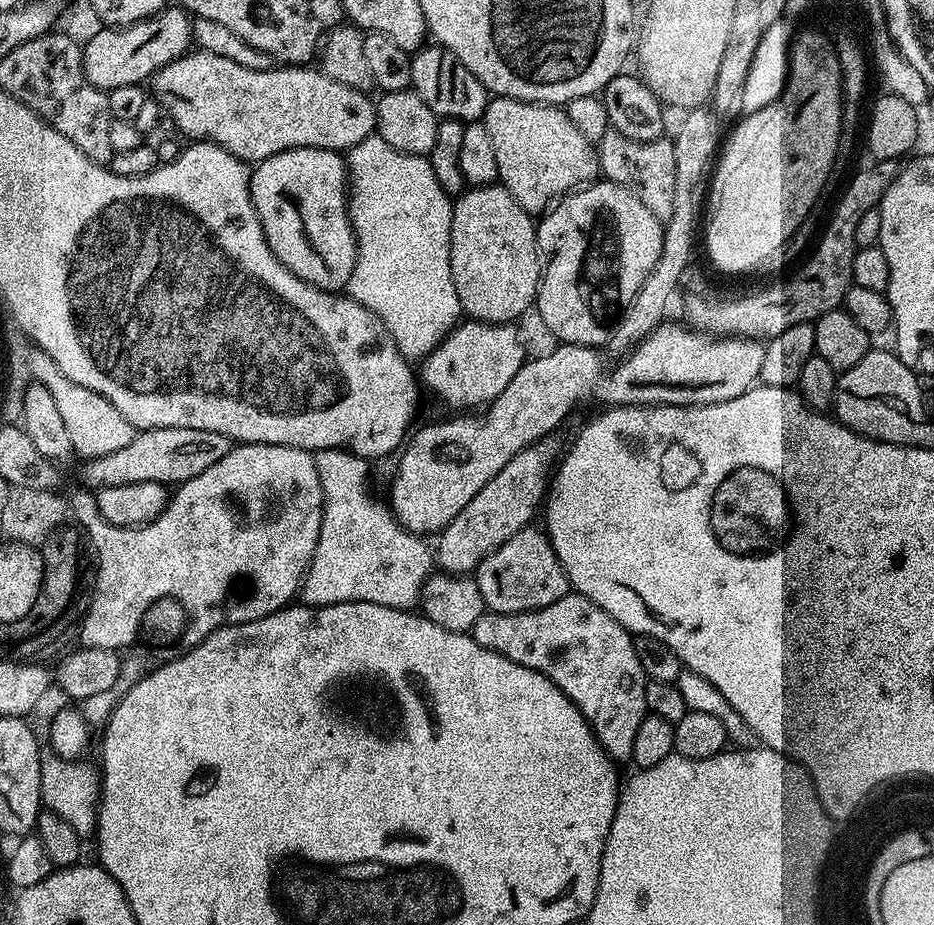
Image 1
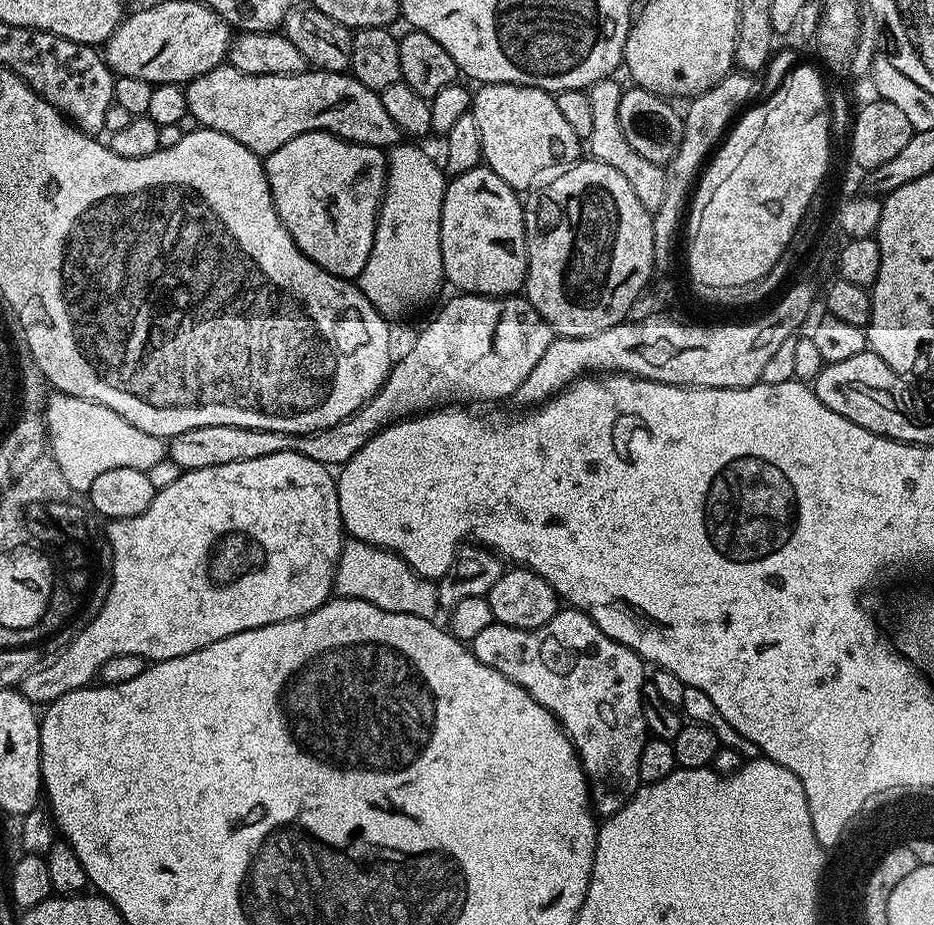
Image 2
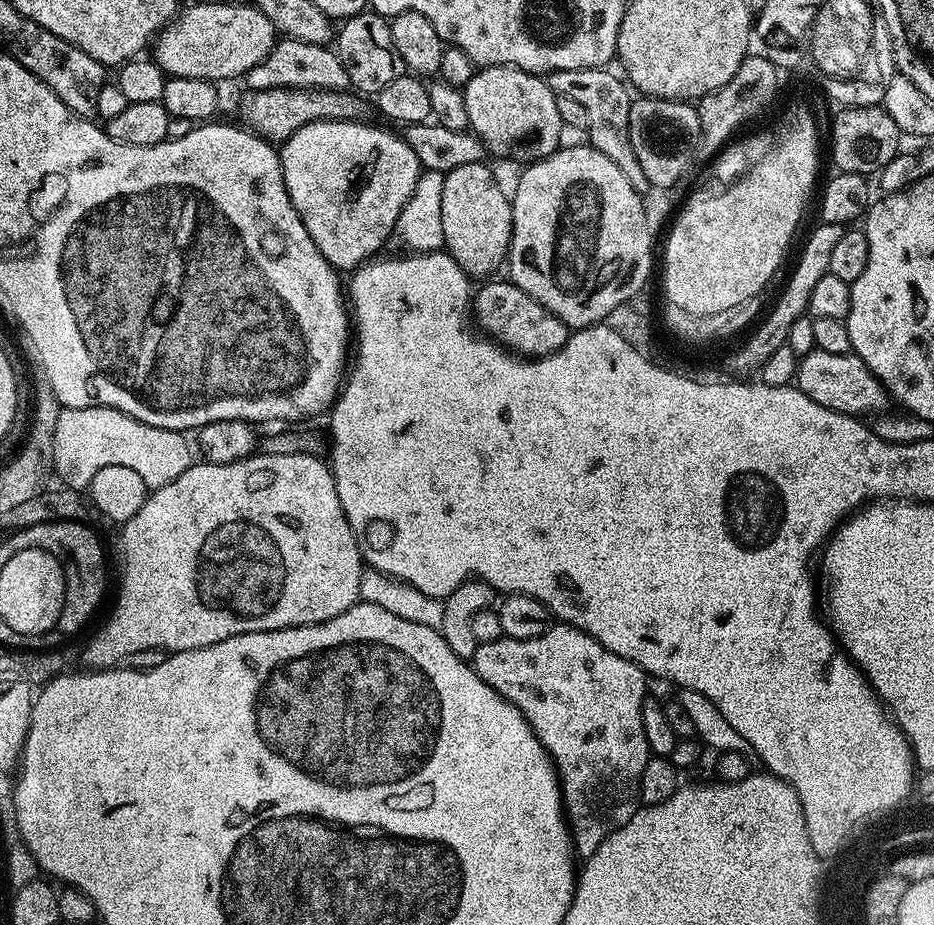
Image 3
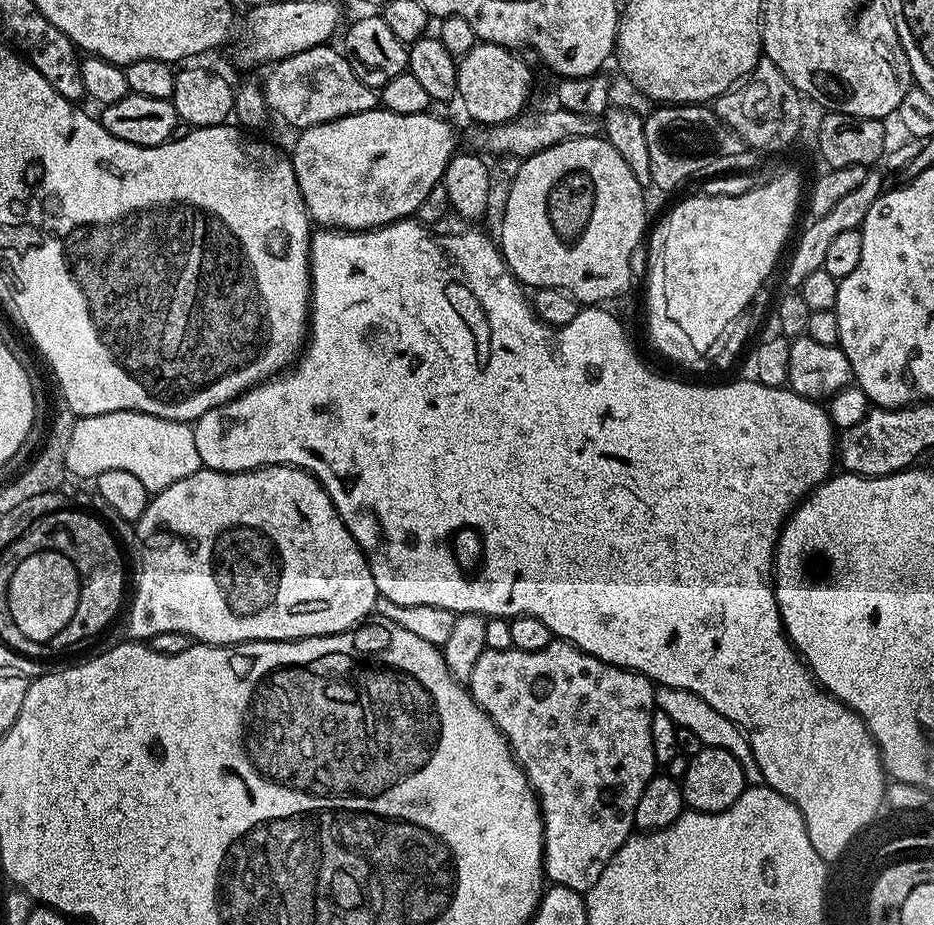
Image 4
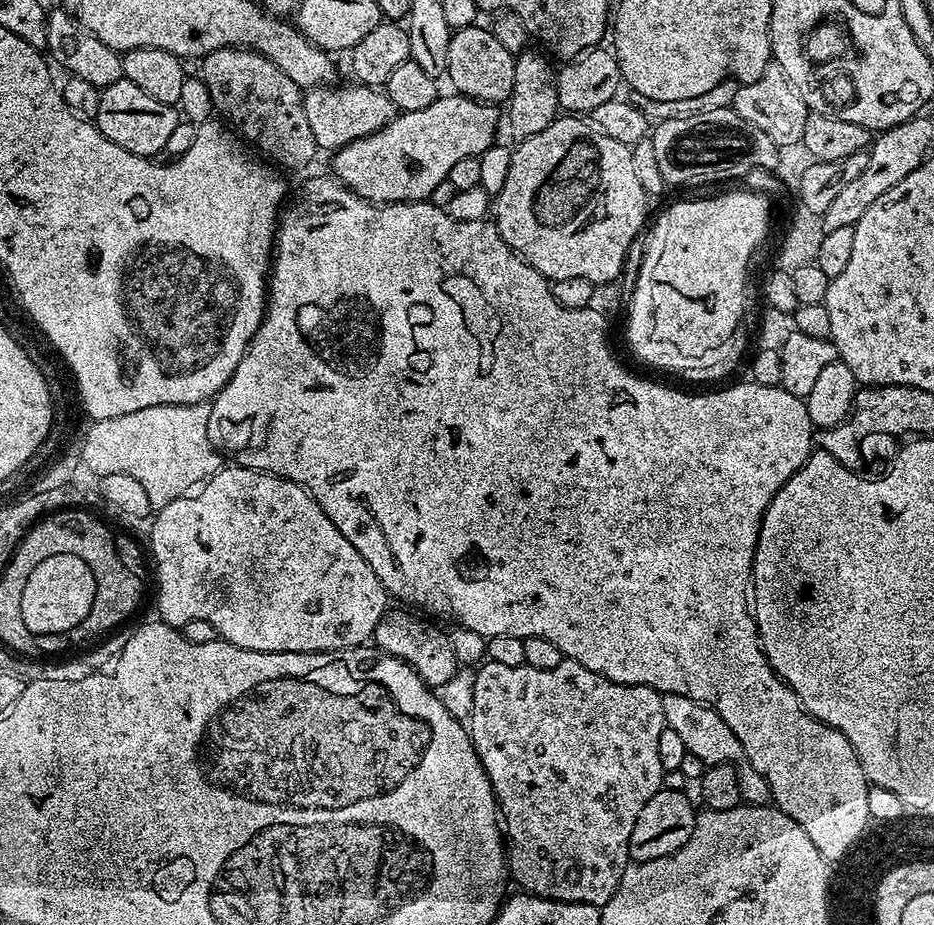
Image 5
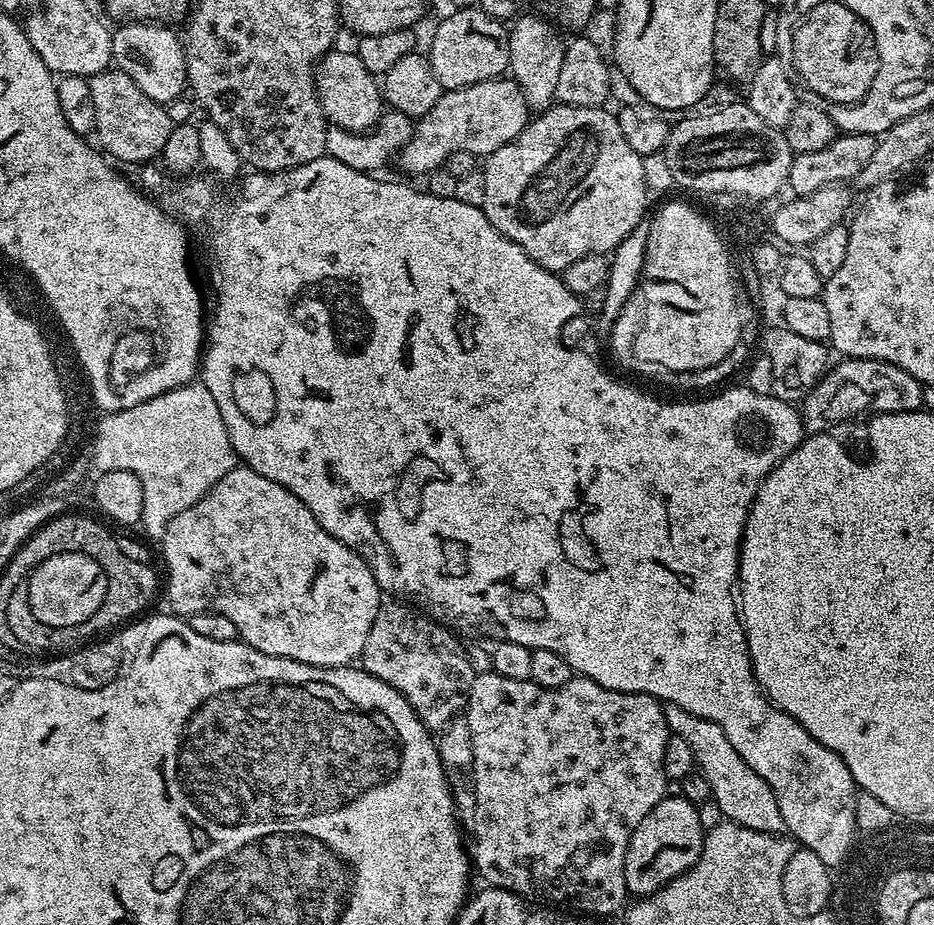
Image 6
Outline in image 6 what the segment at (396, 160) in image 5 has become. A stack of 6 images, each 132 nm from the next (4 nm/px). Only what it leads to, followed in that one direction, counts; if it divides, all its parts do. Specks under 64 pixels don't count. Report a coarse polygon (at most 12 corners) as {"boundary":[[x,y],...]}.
{"boundary":[[512,78],[441,91],[399,154],[424,178],[487,158],[527,126]]}

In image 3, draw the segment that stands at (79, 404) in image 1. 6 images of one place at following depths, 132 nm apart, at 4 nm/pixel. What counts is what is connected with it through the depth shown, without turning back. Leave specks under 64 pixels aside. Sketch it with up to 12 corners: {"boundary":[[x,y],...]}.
{"boundary":[[61,407],[54,472],[84,490],[102,466],[148,489],[192,467],[184,432],[113,408]]}

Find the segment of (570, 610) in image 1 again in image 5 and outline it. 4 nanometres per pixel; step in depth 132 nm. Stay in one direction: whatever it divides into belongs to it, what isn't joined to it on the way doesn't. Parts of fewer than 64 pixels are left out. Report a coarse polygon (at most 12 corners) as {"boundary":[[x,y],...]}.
{"boundary":[[475,669],[466,727],[529,896],[610,902],[662,695]]}

